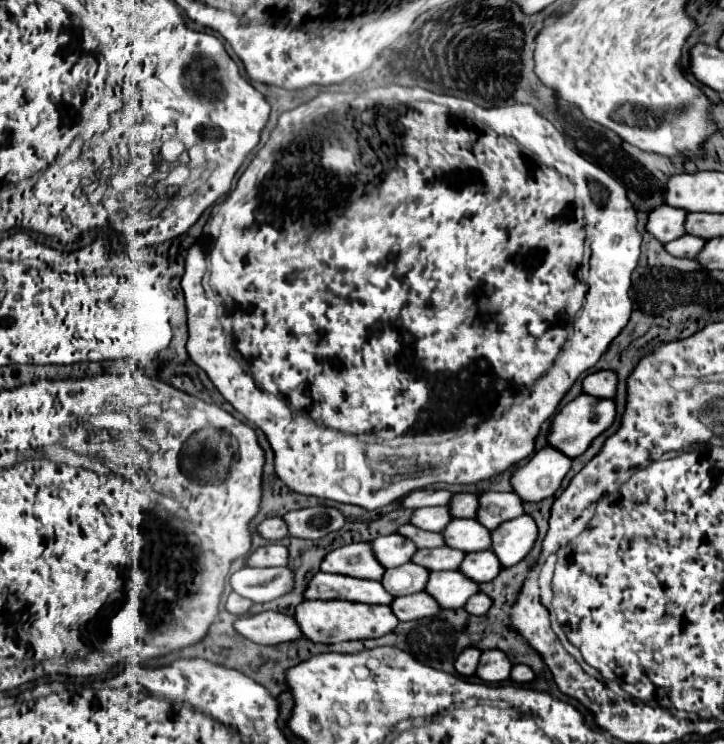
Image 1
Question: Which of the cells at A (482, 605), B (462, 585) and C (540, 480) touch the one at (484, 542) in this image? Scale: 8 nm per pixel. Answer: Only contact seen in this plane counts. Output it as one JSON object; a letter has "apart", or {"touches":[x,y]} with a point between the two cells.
{"A":"apart","B":"apart","C":"apart"}

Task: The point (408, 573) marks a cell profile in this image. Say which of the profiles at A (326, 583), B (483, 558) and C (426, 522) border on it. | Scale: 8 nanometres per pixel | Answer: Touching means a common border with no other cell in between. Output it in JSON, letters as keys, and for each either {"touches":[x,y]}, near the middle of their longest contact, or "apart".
{"A":{"touches":[386,589]},"B":"apart","C":"apart"}

